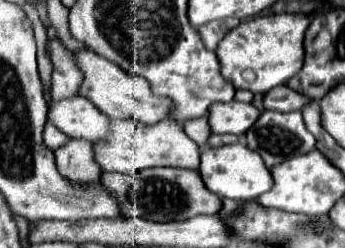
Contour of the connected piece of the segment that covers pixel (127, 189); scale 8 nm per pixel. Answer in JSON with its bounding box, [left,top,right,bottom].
[100,167,222,221]

